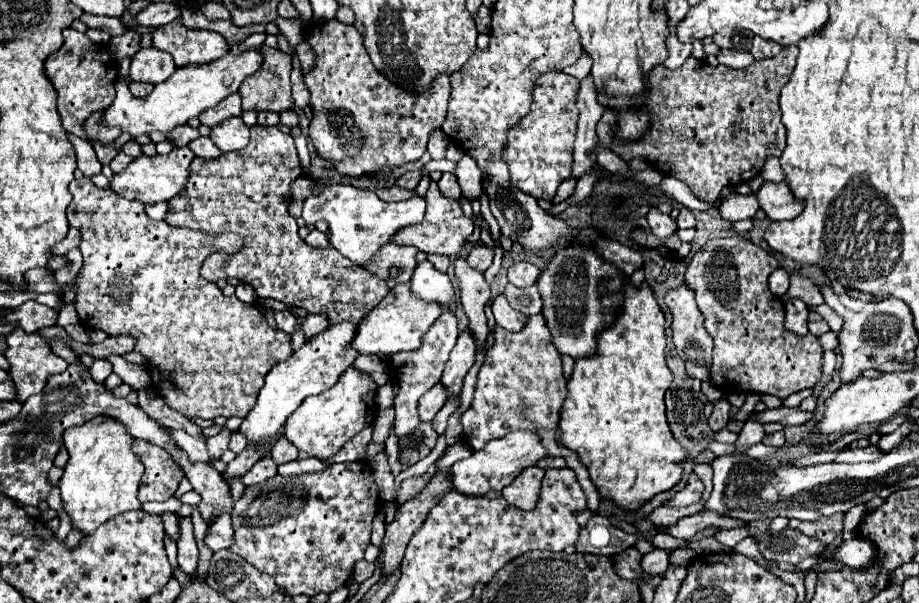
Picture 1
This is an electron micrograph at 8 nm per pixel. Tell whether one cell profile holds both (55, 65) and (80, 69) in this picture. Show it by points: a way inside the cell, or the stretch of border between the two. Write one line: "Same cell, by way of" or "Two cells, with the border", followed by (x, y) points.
Same cell, by way of (59, 63), (69, 71)

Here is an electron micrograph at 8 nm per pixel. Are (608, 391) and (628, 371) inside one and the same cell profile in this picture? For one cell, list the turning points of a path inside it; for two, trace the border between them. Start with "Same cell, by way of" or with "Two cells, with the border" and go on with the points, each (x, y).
Same cell, by way of (609, 387)

